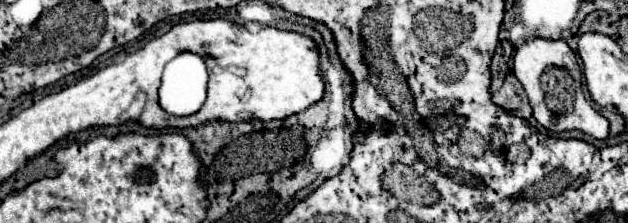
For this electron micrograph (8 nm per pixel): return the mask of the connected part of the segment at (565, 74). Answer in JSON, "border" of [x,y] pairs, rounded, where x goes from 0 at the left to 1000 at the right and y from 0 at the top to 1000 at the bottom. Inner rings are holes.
{"border":[[[863,179],[831,197],[818,251],[818,332],[834,386],[850,529],[876,592],[924,583],[946,610],[949,628],[965,628],[971,601],[968,538],[955,520],[930,439],[927,413],[927,323],[917,242],[898,179]]]}

